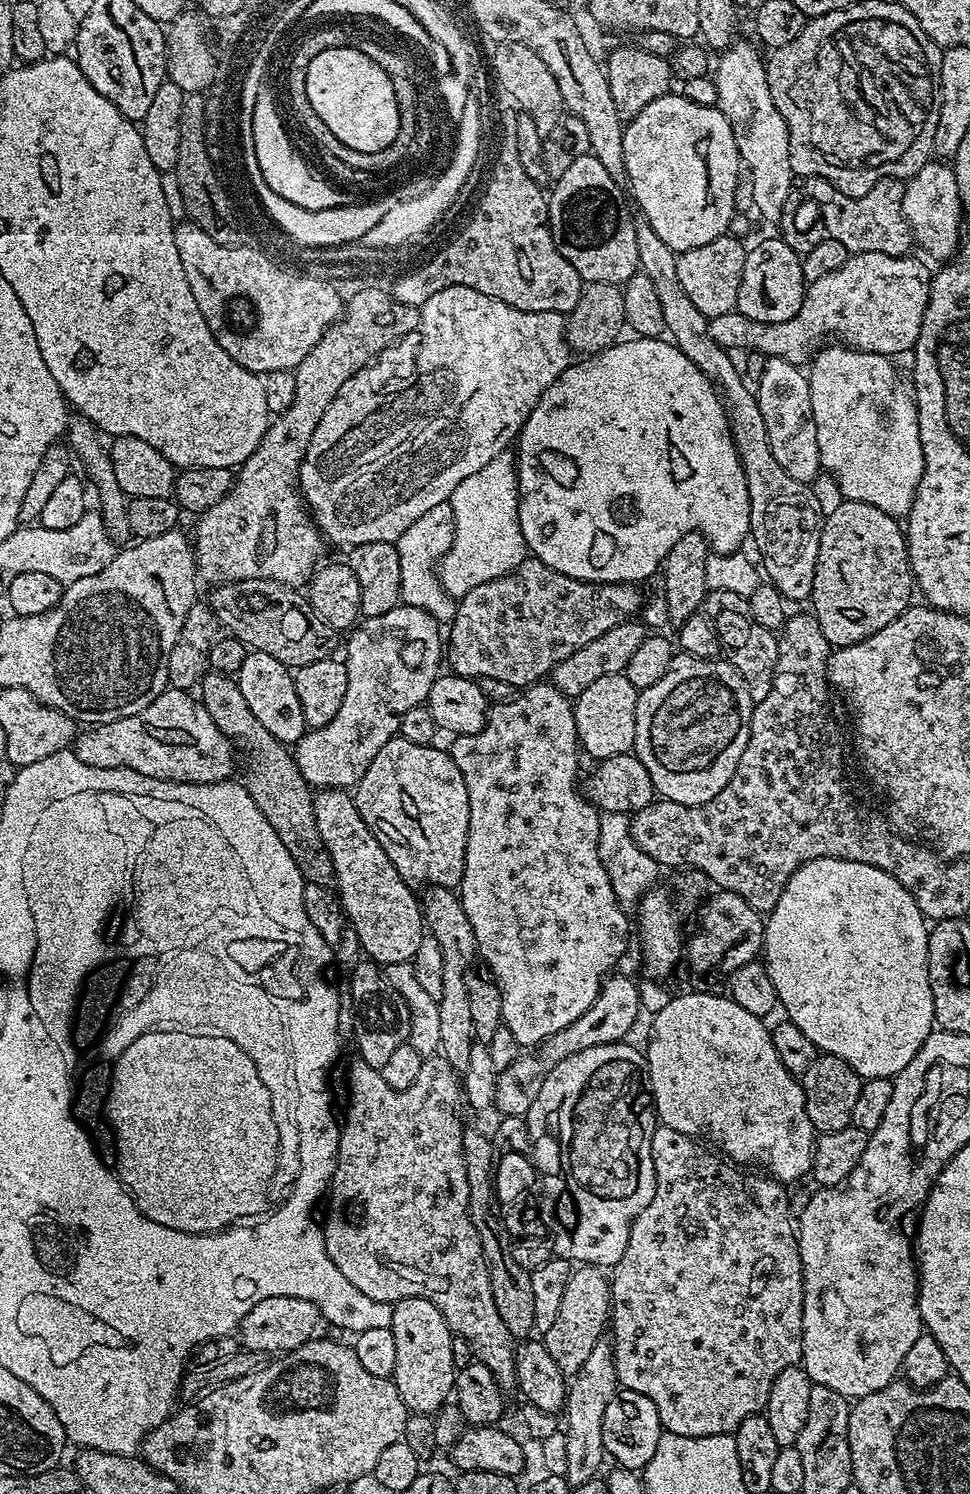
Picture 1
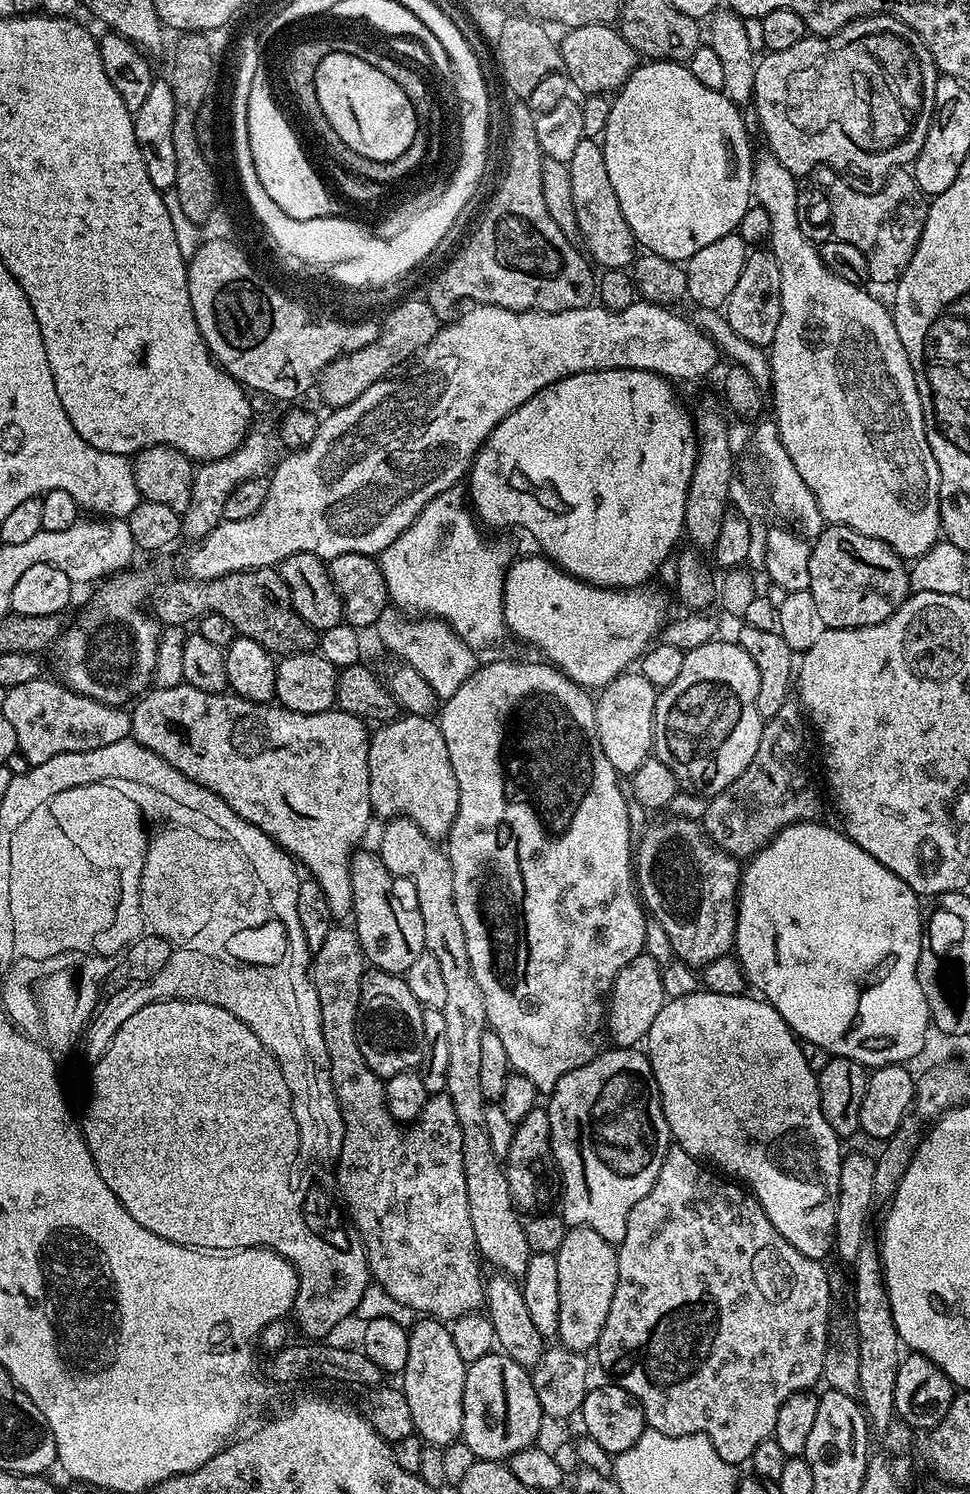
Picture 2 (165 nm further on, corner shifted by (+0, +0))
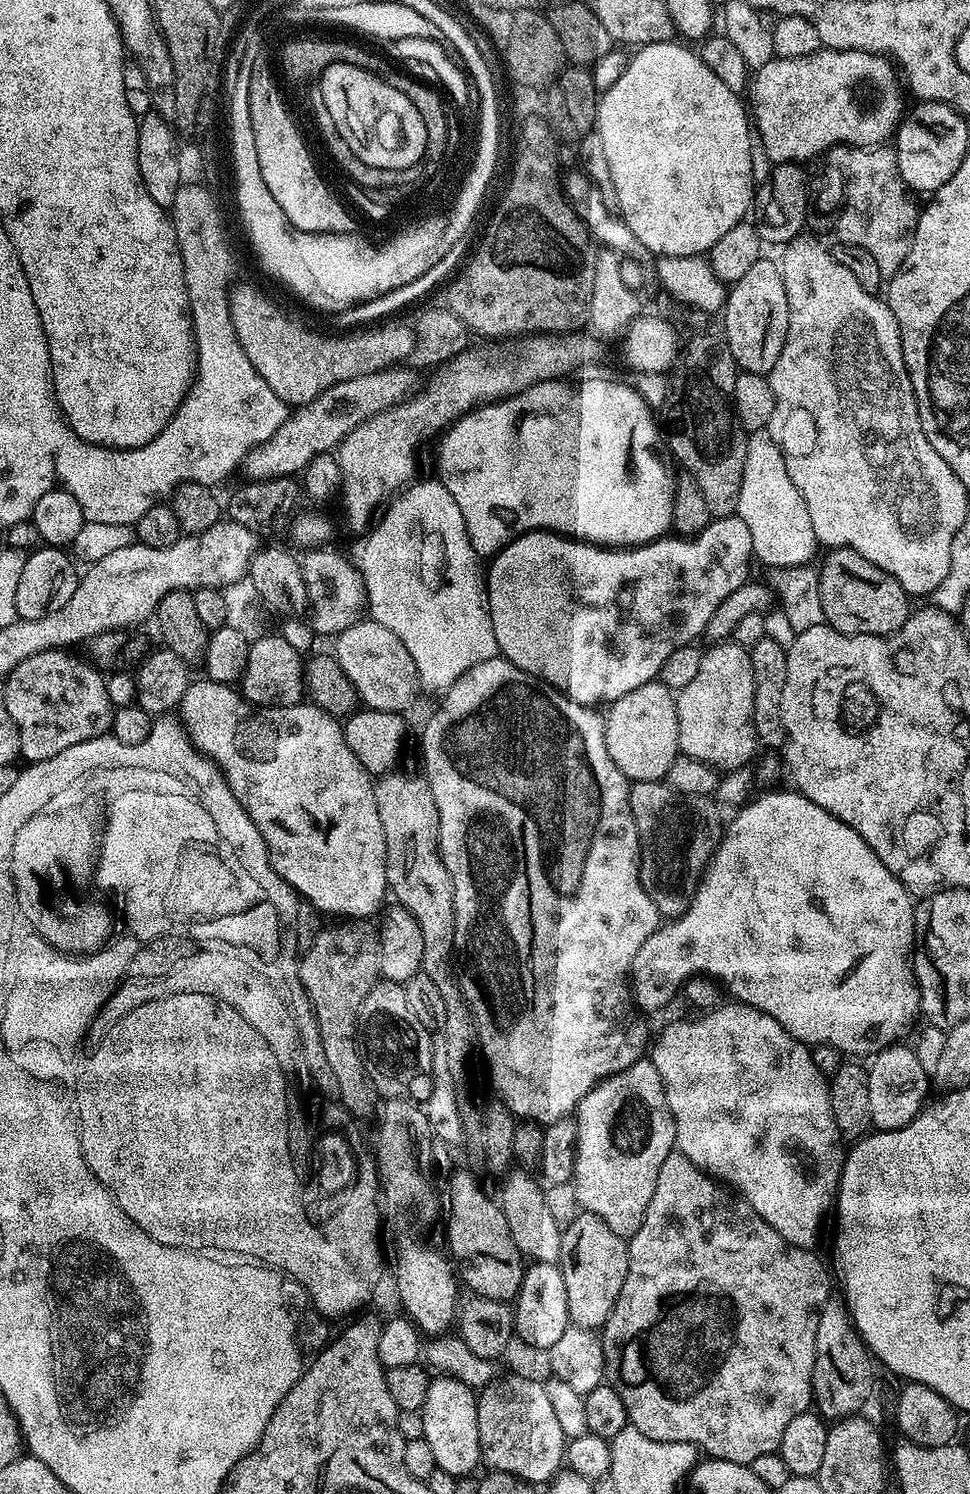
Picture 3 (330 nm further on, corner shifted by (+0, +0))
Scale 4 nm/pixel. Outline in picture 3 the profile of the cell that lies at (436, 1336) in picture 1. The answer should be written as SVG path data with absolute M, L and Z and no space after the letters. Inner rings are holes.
M447 1374L429 1379L424 1398L424 1407L419 1414L422 1418L423 1440L430 1442L436 1467L446 1470L454 1477L465 1477L475 1473L476 1464L481 1463L480 1443L478 1442L477 1393L471 1387Z

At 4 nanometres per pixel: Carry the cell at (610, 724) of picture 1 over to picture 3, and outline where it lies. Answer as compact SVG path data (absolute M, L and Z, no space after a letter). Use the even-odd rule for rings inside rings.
M654 679L638 686L638 690L630 690L630 694L622 694L622 698L611 701L608 710L604 716L604 737L606 750L614 766L622 770L629 782L663 781L680 752L673 689L661 684L659 679Z

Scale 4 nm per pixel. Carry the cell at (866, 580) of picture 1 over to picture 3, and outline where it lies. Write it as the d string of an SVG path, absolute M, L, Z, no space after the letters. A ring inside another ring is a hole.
M834 548L827 555L818 565L820 596L822 614L834 630L847 636L888 636L908 621L910 597L886 570L849 548Z

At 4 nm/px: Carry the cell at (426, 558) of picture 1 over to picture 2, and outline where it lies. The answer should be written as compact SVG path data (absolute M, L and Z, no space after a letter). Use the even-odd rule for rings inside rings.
M389 606L385 608L384 613L378 618L378 622L374 626L375 632L377 638L386 647L394 648L395 652L403 659L401 661L407 667L422 674L422 678L425 678L426 682L430 683L431 689L434 690L437 699L445 700L453 697L455 691L477 670L477 653L469 648L468 644L461 639L460 635L450 625L444 623L443 620L437 620L435 618L409 618L401 609L395 606Z

